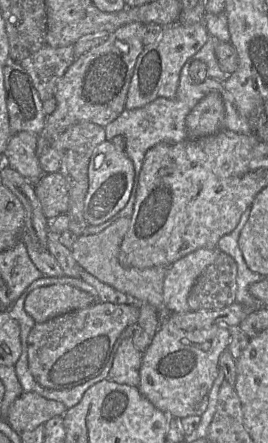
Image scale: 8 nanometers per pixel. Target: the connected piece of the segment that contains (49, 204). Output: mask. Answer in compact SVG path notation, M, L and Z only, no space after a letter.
M60 173L44 174L34 185L35 194L47 220L69 209L69 191L66 179Z

